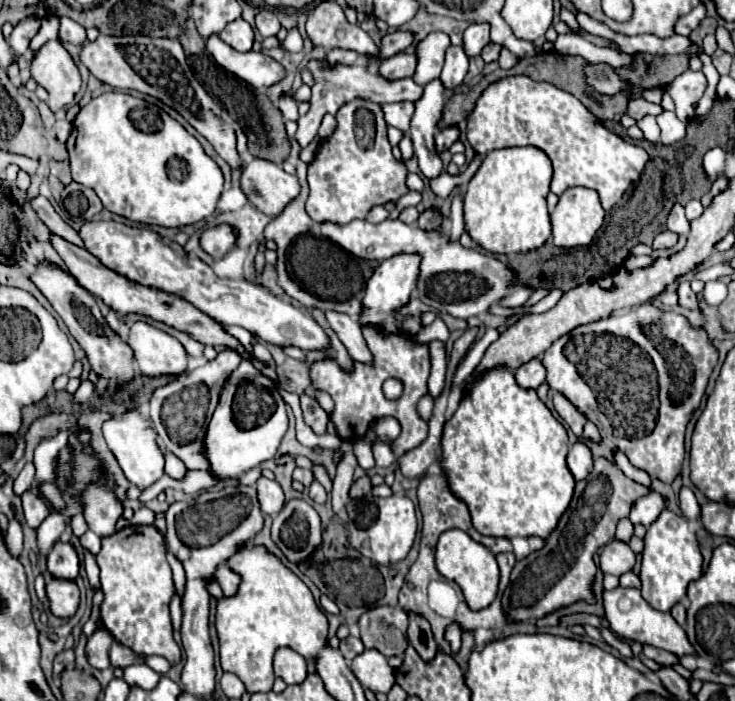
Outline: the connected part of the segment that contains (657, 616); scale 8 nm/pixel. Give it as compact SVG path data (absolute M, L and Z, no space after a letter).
M615 587L611 591L605 589L603 591L603 609L605 609L605 619L609 621L609 627L621 639L631 639L631 641L639 641L643 645L661 647L675 655L687 655L687 653L695 655L691 643L687 641L685 629L681 625L677 625L677 621L669 613L649 607L649 603L645 603L639 589L623 589L623 587Z

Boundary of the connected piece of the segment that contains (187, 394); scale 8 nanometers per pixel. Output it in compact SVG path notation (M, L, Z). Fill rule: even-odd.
M223 349L217 359L199 367L195 373L191 371L181 375L179 379L155 389L151 397L151 421L159 435L159 443L163 449L177 455L187 465L187 469L209 469L209 461L205 459L205 425L216 409L223 383L239 363L241 357L235 351Z

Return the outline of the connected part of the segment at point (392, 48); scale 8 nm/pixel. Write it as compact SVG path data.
M393 31L393 33L385 33L381 47L379 47L379 61L405 51L409 45L413 43L413 33L411 31Z

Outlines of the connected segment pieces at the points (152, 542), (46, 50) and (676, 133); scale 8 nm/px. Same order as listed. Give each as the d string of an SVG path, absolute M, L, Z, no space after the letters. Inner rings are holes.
M127 525L101 541L101 551L97 555L97 565L101 569L101 589L105 601L101 605L101 619L107 631L125 647L139 655L161 655L171 665L179 663L181 649L173 639L173 627L169 617L169 603L175 595L175 585L171 579L171 567L165 559L167 545L165 537L153 525Z
M47 41L31 59L33 79L49 91L51 111L69 105L81 89L81 77L71 55L59 41Z
M663 111L657 117L657 123L661 127L661 143L663 145L677 143L677 141L681 141L685 137L685 125L675 117L675 113Z

